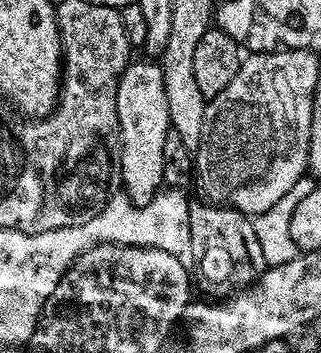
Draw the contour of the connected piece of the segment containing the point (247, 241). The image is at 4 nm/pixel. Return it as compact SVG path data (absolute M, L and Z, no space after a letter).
M192 203L189 210L194 271L199 272L198 287L200 284L211 298L226 298L240 290L250 289L269 267L261 242L257 242L254 219L235 208L198 203Z

